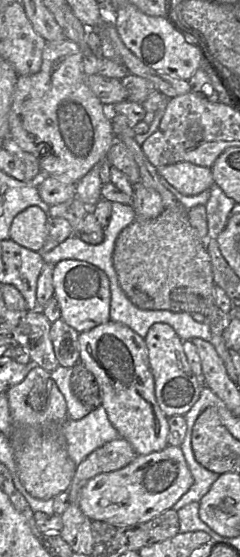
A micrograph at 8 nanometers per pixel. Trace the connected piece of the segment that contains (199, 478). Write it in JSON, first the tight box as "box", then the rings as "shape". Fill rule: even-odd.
{"box":[172,429,220,511],"shape":[[[192,429],[187,431],[188,435],[184,438],[180,448],[192,474],[193,484],[190,489],[173,505],[172,509],[175,511],[180,510],[189,503],[199,502],[201,498],[209,491],[211,485],[220,476],[217,473],[207,470],[195,460],[191,446]]]}

